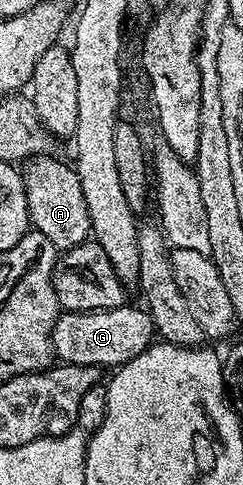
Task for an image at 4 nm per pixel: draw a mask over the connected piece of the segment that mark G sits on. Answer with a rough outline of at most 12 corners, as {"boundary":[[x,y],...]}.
{"boundary":[[146,309],[60,313],[60,363],[118,368],[156,341]]}

